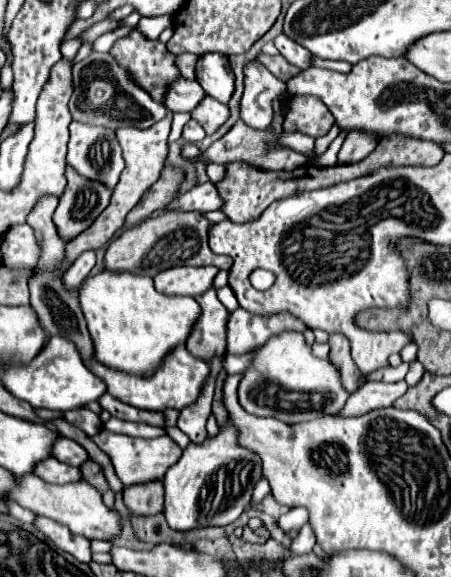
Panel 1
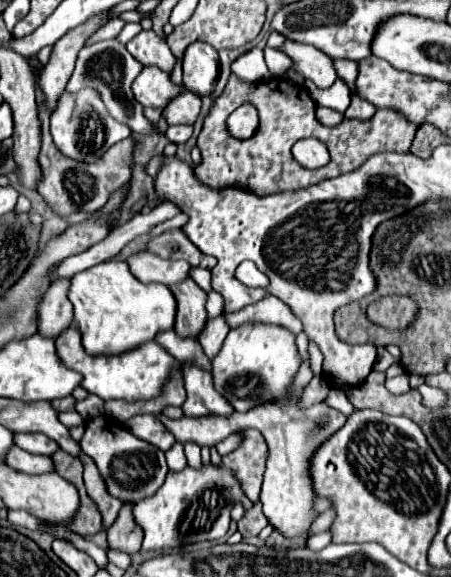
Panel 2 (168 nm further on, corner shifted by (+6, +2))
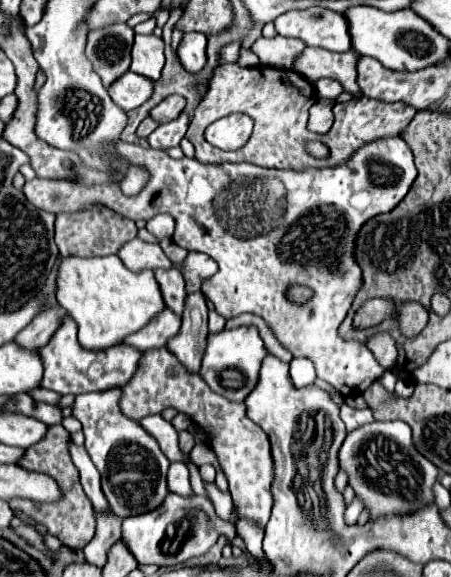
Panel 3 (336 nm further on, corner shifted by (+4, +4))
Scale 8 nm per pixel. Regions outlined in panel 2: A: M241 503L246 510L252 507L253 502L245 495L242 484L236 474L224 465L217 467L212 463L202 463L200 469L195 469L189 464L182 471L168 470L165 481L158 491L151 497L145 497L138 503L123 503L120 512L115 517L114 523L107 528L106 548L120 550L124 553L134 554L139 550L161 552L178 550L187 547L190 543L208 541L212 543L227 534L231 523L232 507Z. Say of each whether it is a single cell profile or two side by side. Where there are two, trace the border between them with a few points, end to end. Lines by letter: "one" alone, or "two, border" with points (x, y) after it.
A: two, border (134, 504), (132, 507), (133, 516), (142, 529), (141, 549)

